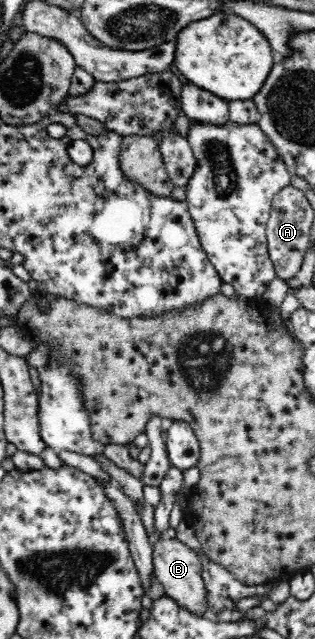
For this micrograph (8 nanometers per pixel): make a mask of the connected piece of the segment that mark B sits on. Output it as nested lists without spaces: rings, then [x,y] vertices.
[[[175,538],[160,539],[153,545],[153,571],[158,581],[163,585],[165,595],[172,598],[180,607],[190,614],[202,616],[208,609],[208,591],[202,577],[201,557],[185,543]]]

